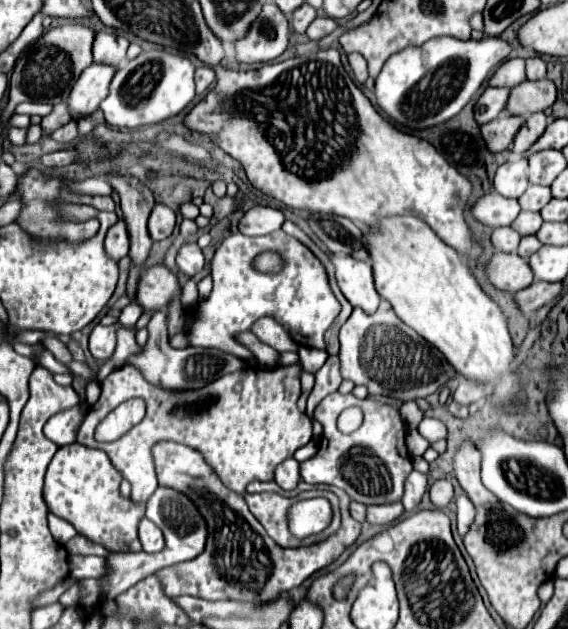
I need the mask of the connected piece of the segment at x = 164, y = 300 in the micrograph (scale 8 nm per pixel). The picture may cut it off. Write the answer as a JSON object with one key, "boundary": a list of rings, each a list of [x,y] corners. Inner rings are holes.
{"boundary":[[[155,264],[141,272],[135,292],[135,302],[147,312],[165,310],[171,298],[181,290],[177,276],[163,264]]]}

